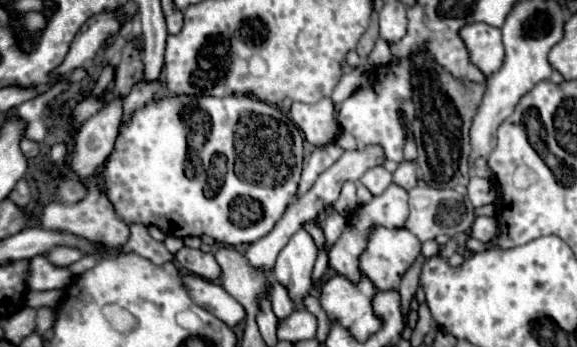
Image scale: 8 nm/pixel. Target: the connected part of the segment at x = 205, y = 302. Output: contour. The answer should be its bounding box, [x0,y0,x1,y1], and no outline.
[185,274,247,328]

